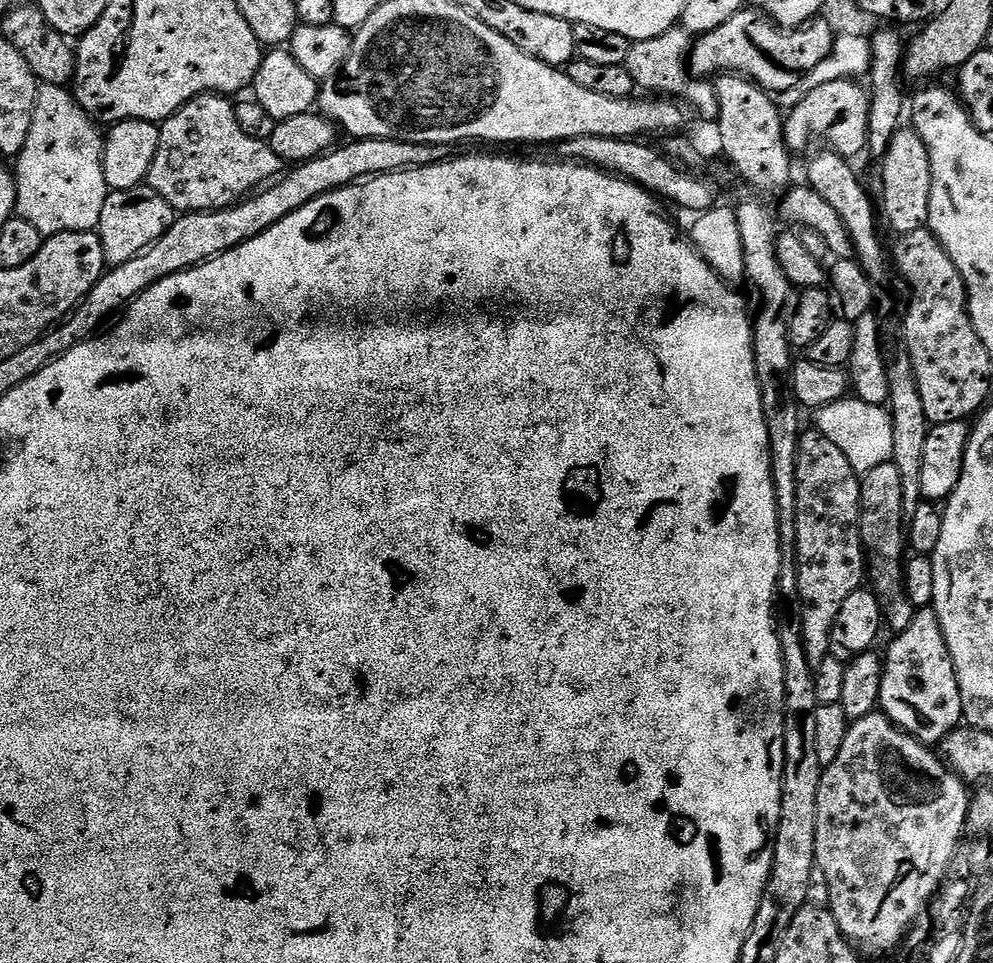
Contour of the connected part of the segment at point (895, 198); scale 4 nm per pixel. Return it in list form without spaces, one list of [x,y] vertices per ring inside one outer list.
[[[900,126],[893,135],[888,152],[879,161],[880,164],[880,200],[878,196],[878,212],[896,234],[913,232],[925,227],[928,222],[928,207],[930,206],[930,186],[932,185],[932,167],[928,148],[922,138],[911,126]]]

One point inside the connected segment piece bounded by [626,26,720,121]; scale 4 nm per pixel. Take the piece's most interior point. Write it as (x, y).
(659, 64)

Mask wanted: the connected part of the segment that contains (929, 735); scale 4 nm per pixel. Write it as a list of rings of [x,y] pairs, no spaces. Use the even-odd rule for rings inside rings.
[[[931,606],[919,609],[910,626],[906,626],[906,630],[898,633],[895,639],[884,660],[880,708],[885,716],[889,716],[903,732],[908,732],[915,740],[929,746],[939,745],[951,732],[961,727],[964,711],[954,662],[950,658],[950,650],[946,646],[946,638],[940,628],[936,611]]]

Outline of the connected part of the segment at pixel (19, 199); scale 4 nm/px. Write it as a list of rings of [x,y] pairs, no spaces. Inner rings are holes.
[[[41,83],[37,87],[30,135],[26,138],[26,146],[22,146],[19,156],[14,160],[15,215],[31,222],[45,238],[63,232],[94,232],[99,229],[102,206],[106,206],[110,189],[102,166],[104,136],[96,128],[99,128],[97,121],[85,112],[65,85]]]

